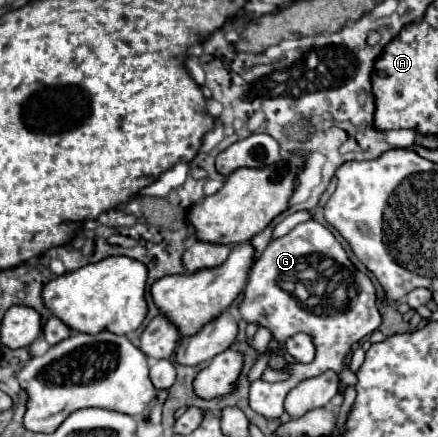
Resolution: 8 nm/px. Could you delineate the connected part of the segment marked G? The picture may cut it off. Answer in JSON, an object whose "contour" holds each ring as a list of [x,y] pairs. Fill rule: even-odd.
{"contour":[[[312,218],[268,244],[252,266],[250,280],[244,288],[244,302],[240,304],[238,312],[246,322],[270,328],[272,336],[280,342],[298,332],[308,332],[316,346],[314,362],[290,364],[288,380],[264,382],[260,378],[252,382],[250,408],[264,418],[280,418],[286,412],[286,394],[302,380],[320,376],[326,370],[340,374],[344,370],[344,356],[348,350],[360,340],[368,338],[382,324],[372,280],[354,268],[334,234]]]}

